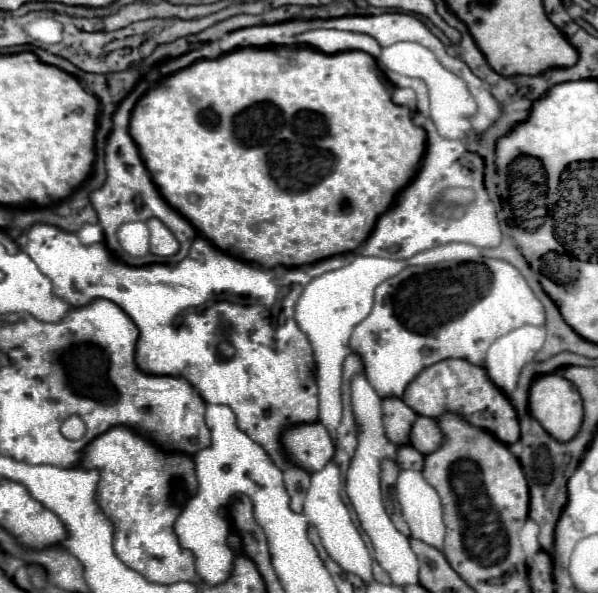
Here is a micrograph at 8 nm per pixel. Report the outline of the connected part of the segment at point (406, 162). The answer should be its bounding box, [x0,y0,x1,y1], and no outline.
[130,47,426,267]

